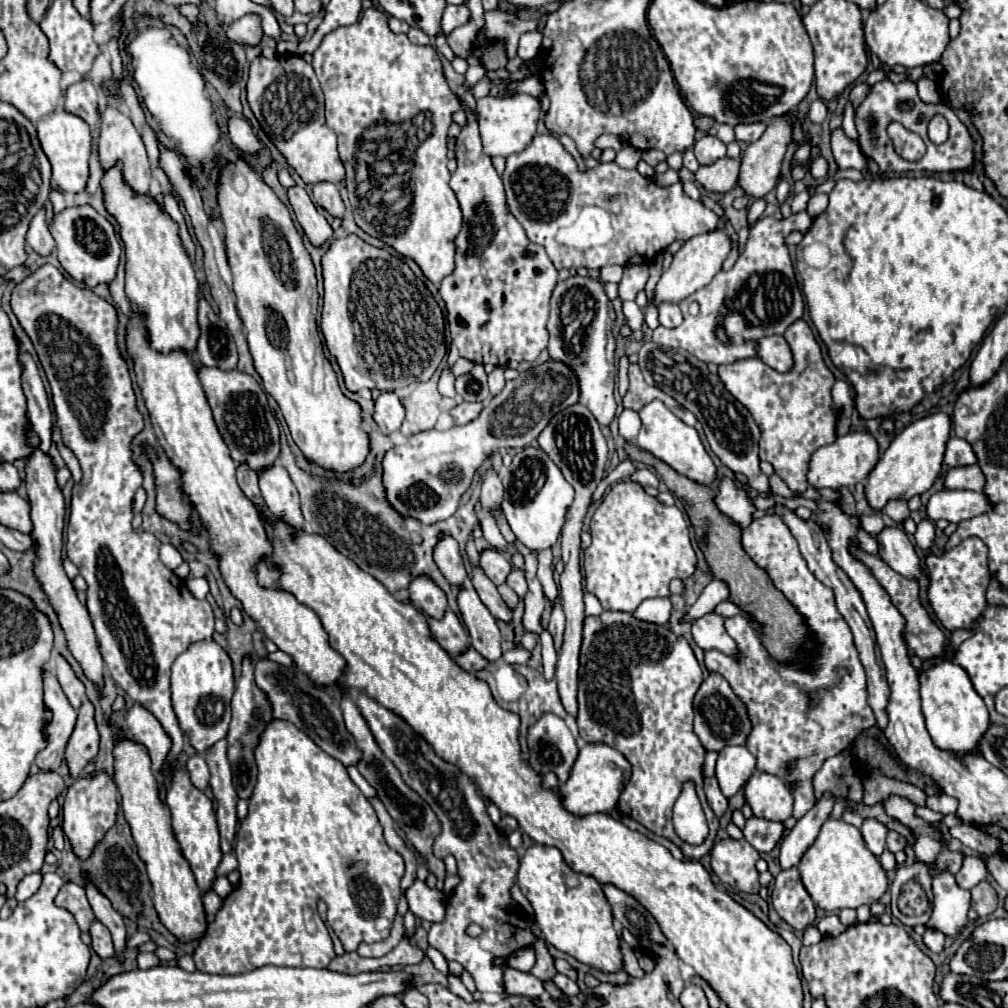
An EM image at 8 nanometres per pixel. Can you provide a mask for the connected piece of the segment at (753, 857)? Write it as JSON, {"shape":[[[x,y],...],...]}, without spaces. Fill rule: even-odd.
{"shape":[[[724,838],[714,844],[710,852],[710,866],[714,874],[736,892],[758,894],[758,858],[760,854],[746,842],[746,838]]]}

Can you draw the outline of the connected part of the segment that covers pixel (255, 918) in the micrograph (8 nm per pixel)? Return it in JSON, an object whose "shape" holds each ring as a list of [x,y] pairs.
{"shape":[[[286,720],[270,722],[270,726],[266,726],[266,730],[262,732],[262,738],[258,740],[258,746],[254,750],[254,758],[256,758],[256,766],[258,766],[258,784],[254,788],[254,794],[250,798],[250,802],[248,802],[248,816],[246,816],[246,820],[240,822],[240,830],[236,834],[236,848],[234,848],[238,864],[240,864],[238,866],[240,884],[236,888],[236,894],[232,892],[224,900],[222,908],[216,912],[214,924],[210,924],[208,932],[204,932],[204,936],[200,938],[200,944],[192,954],[192,958],[196,962],[196,968],[200,972],[208,972],[208,974],[242,974],[242,972],[250,972],[250,970],[256,970],[256,968],[266,966],[266,964],[272,964],[272,966],[298,966],[298,968],[326,968],[328,962],[336,954],[334,954],[334,948],[332,948],[330,934],[328,934],[326,926],[322,924],[322,920],[320,920],[320,916],[316,912],[316,902],[318,900],[324,900],[328,904],[328,922],[330,922],[334,934],[340,938],[346,952],[354,952],[360,942],[370,944],[370,942],[384,940],[388,936],[388,932],[390,932],[390,926],[392,926],[392,920],[394,920],[394,914],[396,914],[396,904],[400,900],[400,878],[404,874],[404,860],[396,850],[392,850],[384,842],[382,826],[380,826],[380,822],[376,818],[376,812],[374,812],[370,800],[350,780],[344,764],[338,762],[336,758],[330,758],[320,746],[316,746],[292,722],[286,722]]]}

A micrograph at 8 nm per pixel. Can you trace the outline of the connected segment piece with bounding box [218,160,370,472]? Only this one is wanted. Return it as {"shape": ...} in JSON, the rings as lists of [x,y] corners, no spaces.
{"shape":[[[244,160],[228,164],[222,170],[218,180],[218,206],[226,228],[226,250],[228,264],[234,276],[236,308],[242,318],[250,354],[262,378],[264,390],[278,402],[288,430],[292,434],[292,440],[302,450],[308,462],[314,462],[320,468],[332,472],[350,472],[358,468],[370,452],[370,438],[360,428],[362,408],[358,402],[342,394],[336,372],[330,360],[324,356],[324,346],[316,324],[318,292],[314,264],[308,250],[304,248],[302,236],[294,228],[294,222],[286,206]]]}

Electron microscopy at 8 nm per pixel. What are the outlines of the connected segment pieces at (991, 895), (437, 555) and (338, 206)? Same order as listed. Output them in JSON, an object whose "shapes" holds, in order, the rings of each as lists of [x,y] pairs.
{"shapes":[[[[986,880],[974,886],[970,894],[972,894],[972,908],[978,912],[978,918],[986,918],[996,910],[998,898],[996,898],[994,888]]],[[[440,534],[438,538],[434,546],[434,562],[440,568],[440,572],[446,576],[446,580],[452,582],[452,586],[456,588],[460,588],[462,582],[468,578],[458,550],[458,542],[448,534]]],[[[318,182],[312,188],[312,194],[314,194],[316,202],[326,212],[330,212],[332,216],[338,216],[338,218],[344,216],[344,202],[340,198],[340,192],[338,192],[338,186],[336,184],[332,184],[332,182]]]]}

